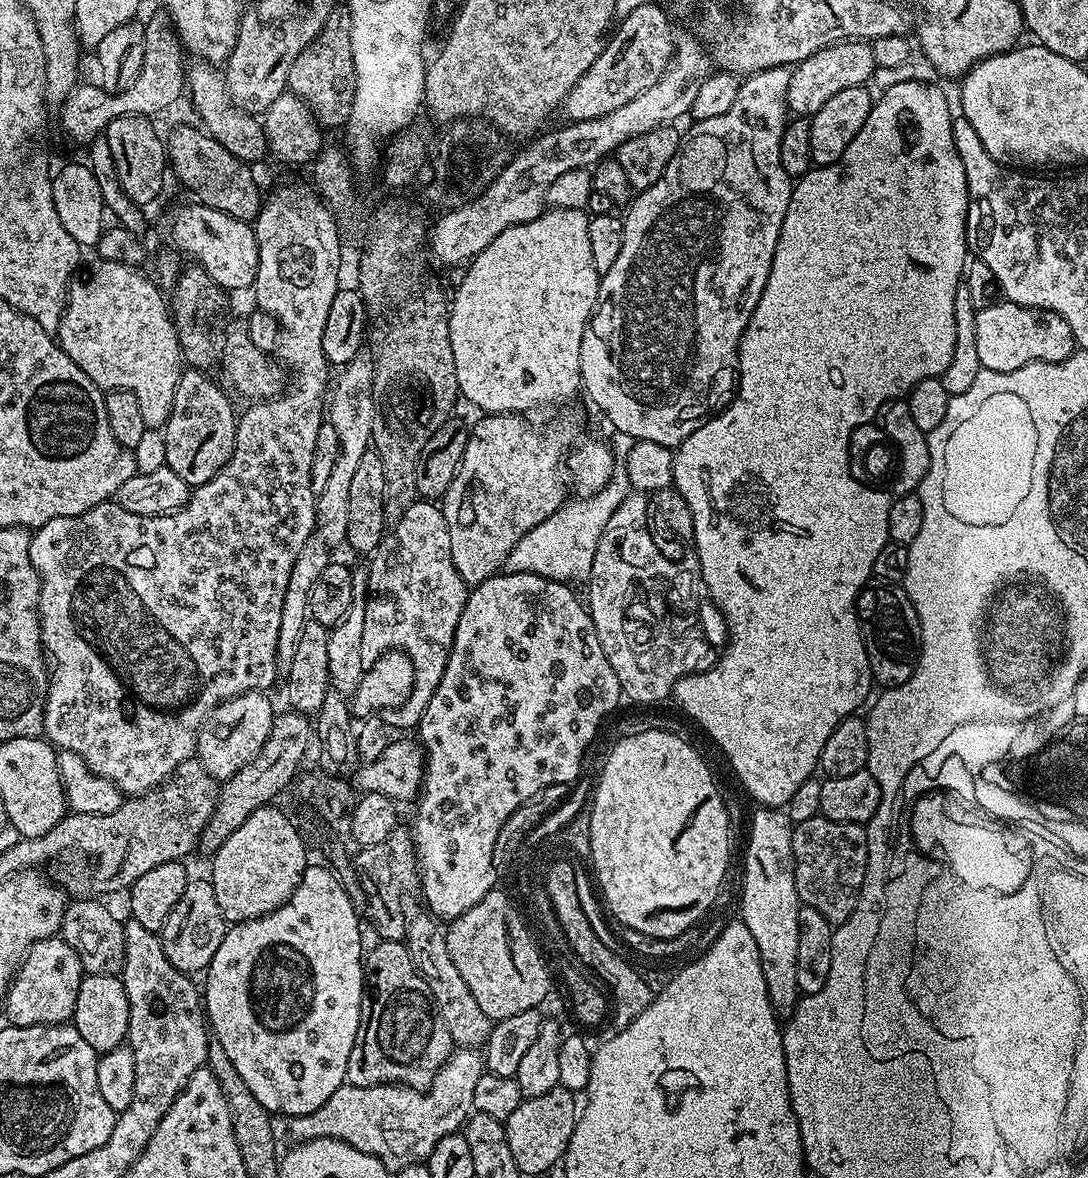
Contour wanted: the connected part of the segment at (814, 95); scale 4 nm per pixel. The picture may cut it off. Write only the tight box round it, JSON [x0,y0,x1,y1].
[786,40,876,118]

